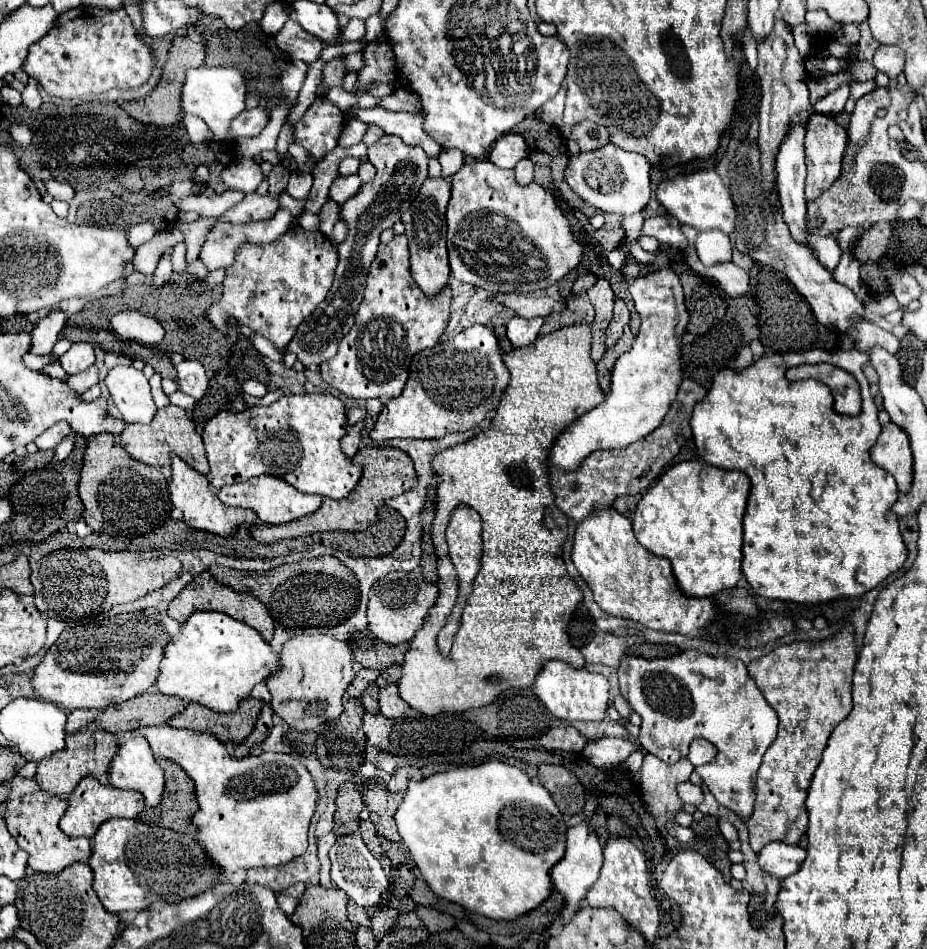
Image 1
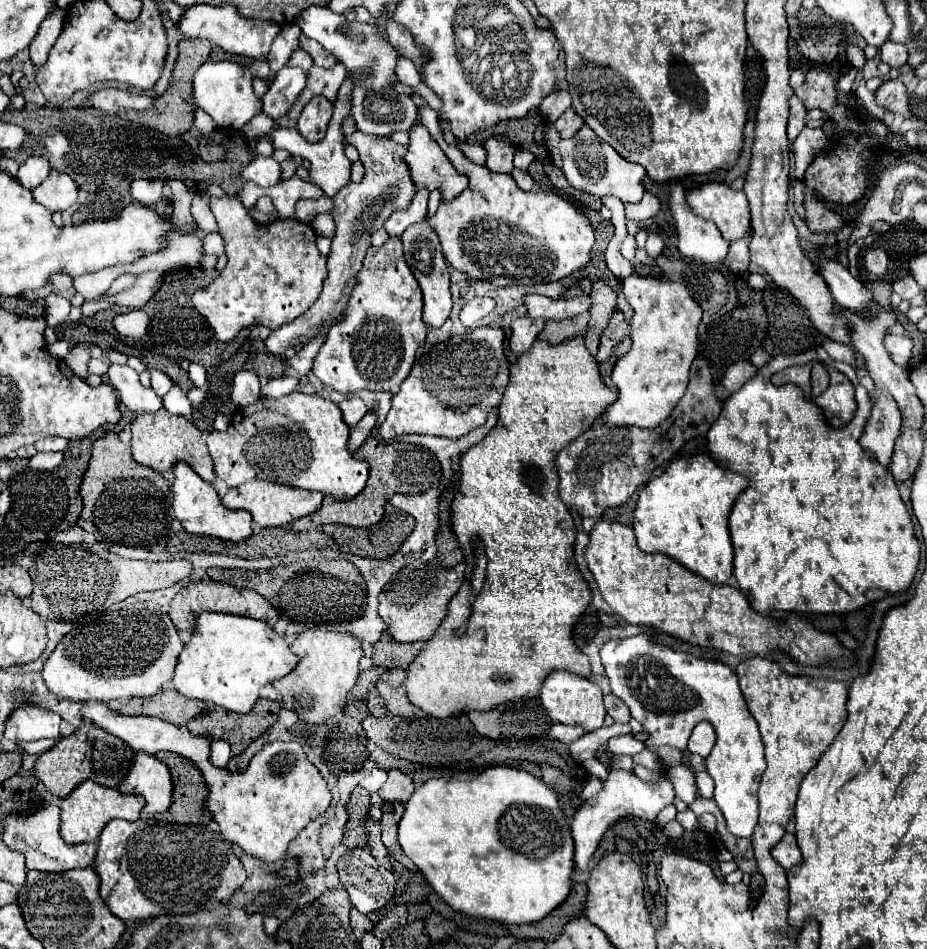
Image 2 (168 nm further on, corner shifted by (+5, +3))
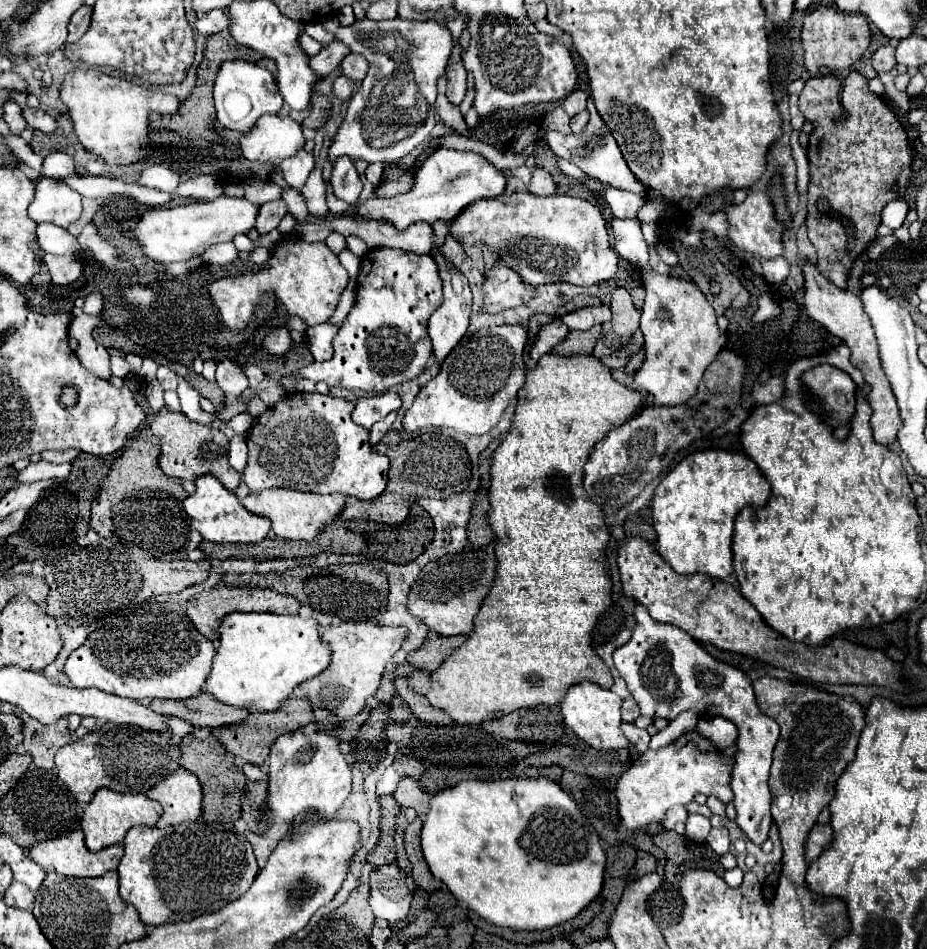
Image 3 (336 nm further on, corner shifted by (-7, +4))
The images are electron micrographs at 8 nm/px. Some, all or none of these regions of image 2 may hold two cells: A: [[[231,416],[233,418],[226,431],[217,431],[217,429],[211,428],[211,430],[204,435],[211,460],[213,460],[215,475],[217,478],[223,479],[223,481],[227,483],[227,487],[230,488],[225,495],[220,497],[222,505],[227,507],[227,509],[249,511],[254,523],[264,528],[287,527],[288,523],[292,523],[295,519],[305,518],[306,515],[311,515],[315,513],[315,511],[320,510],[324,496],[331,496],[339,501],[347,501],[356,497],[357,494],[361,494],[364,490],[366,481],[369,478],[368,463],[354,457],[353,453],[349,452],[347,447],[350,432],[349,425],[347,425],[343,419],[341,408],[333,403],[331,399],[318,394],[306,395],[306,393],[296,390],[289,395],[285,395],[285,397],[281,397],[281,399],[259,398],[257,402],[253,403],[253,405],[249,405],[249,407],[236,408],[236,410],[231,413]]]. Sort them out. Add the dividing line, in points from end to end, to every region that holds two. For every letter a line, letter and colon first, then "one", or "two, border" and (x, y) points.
A: two, border (230, 488), (250, 479), (260, 478), (298, 488), (319, 490), (324, 495)

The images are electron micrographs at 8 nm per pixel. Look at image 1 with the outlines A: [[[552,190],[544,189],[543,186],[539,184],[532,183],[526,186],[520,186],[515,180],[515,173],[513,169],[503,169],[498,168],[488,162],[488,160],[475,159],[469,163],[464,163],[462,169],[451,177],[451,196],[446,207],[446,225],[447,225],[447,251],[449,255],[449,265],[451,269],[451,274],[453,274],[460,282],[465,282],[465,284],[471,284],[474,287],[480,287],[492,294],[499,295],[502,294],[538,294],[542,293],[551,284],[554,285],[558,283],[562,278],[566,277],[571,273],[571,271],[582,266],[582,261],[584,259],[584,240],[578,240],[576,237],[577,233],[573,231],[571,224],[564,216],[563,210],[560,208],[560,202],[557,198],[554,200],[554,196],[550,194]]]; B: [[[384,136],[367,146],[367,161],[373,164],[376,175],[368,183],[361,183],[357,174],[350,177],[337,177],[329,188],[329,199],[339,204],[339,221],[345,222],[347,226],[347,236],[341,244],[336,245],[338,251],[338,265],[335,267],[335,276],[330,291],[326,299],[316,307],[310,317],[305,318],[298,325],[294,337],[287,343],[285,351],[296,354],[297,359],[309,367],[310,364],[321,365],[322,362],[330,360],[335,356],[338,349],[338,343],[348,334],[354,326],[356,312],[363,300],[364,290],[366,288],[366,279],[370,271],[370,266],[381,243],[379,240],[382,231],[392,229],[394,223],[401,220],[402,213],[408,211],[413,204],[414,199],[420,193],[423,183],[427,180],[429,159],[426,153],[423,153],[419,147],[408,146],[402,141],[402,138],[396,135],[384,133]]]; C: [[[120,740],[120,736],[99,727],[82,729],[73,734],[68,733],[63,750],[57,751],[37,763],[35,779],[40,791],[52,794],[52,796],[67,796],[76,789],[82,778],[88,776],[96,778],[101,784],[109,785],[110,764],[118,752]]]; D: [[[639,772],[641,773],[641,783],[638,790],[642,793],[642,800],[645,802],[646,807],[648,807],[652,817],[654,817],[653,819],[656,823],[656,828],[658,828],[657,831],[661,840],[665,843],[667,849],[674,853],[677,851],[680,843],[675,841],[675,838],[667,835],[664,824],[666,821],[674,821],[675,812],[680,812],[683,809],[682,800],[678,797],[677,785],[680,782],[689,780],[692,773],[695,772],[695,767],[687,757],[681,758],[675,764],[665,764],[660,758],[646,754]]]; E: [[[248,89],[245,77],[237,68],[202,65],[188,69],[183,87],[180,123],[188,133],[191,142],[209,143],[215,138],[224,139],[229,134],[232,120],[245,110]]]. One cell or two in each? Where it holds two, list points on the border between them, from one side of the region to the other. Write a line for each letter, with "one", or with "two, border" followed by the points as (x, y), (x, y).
A: one
B: two, border (362, 184), (355, 193), (339, 205)
C: one
D: one
E: two, border (182, 115), (185, 113), (197, 115), (216, 137)

